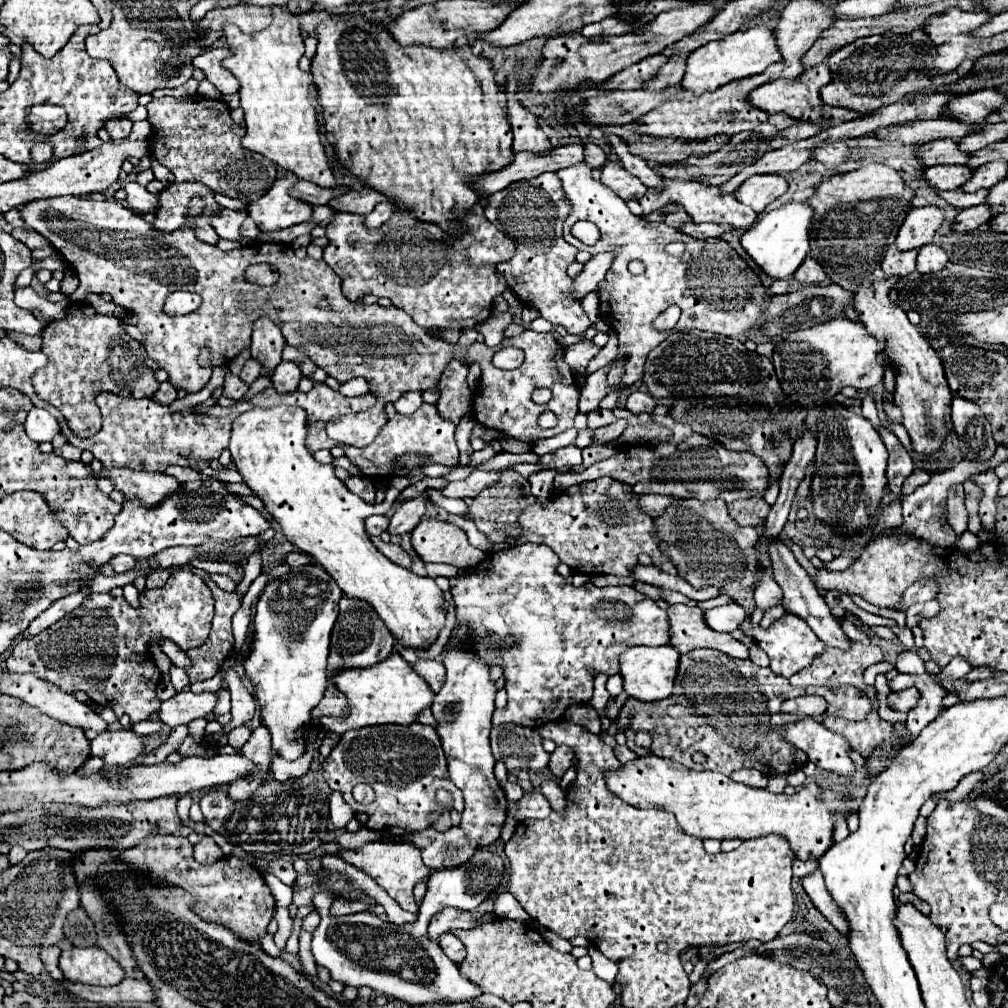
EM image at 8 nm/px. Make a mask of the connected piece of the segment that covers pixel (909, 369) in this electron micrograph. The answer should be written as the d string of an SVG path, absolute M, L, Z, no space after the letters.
M880 162L866 164L854 172L824 178L808 204L814 208L814 222L810 232L810 254L824 266L832 282L854 292L854 310L864 322L866 330L884 344L884 354L896 370L894 404L902 410L902 424L910 434L912 446L920 454L934 454L944 444L948 434L944 416L952 400L952 392L944 378L944 368L936 350L912 326L906 312L896 308L888 298L884 272L880 262L896 234L912 210L914 190L904 184L902 176Z

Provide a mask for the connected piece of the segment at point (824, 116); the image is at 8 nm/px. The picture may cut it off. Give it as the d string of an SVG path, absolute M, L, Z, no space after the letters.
M826 62L812 66L810 70L804 70L798 78L794 80L772 80L760 88L756 88L748 98L754 106L758 106L760 110L766 110L770 114L774 112L786 112L790 118L798 118L798 120L806 120L806 122L836 122L836 108L830 108L822 102L820 98L820 90L832 82L832 72L828 68Z

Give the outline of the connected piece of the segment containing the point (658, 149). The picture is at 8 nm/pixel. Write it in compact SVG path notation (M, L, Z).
M616 126L614 132L620 134L628 142L632 154L636 154L636 156L640 156L652 164L684 162L690 156L704 158L704 156L720 150L722 146L726 146L730 142L730 138L726 138L724 134L714 136L714 138L706 138L706 140L682 140L682 138L640 136L632 130L624 130L624 126Z

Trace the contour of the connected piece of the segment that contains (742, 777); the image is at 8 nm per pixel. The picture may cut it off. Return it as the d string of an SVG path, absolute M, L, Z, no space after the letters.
M746 768L734 772L730 778L734 782L746 784L746 786L754 786L754 788L766 788L766 782L768 782L768 778L762 772L758 772L758 770L746 770Z

